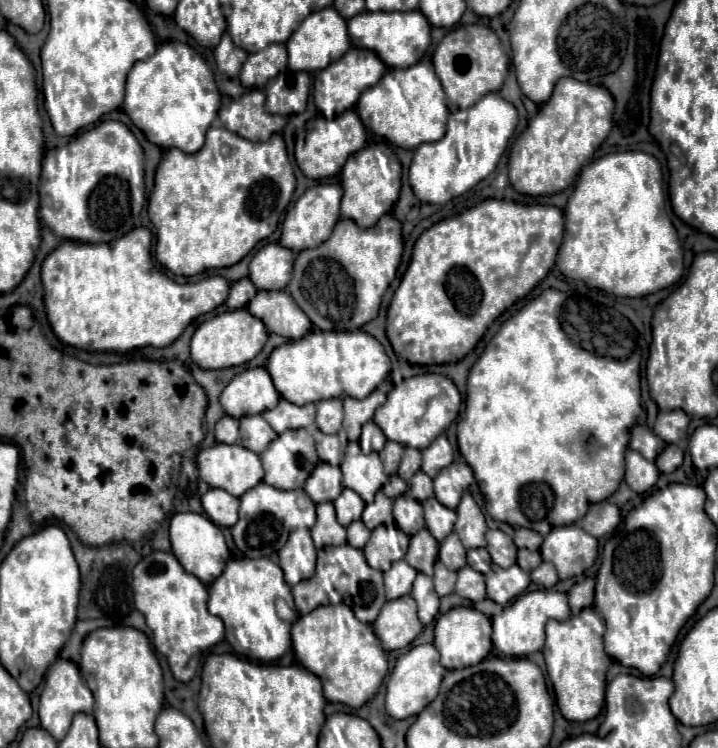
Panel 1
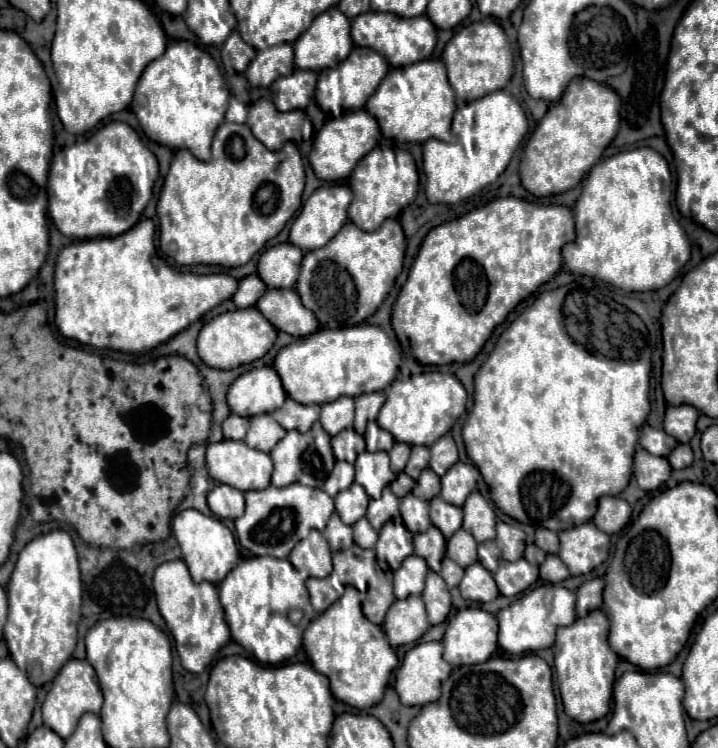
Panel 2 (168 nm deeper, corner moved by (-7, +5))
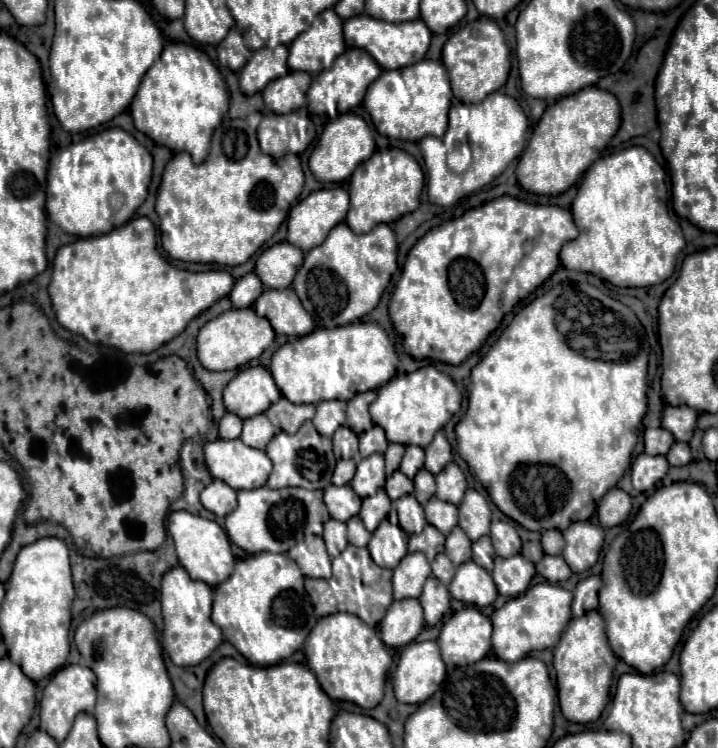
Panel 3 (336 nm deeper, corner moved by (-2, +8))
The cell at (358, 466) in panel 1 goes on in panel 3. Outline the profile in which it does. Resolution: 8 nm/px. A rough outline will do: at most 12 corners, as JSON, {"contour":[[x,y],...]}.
{"contour":[[384,456],[358,462],[350,486],[360,498],[384,486]]}

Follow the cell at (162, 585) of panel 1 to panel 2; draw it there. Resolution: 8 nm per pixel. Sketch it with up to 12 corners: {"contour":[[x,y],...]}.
{"contour":[[183,559],[153,573],[181,663],[203,673],[231,639],[217,587]]}

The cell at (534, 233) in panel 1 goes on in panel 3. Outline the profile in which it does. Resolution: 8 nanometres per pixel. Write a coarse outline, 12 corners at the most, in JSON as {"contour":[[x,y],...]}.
{"contour":[[512,196],[432,228],[396,351],[462,364],[552,276],[570,210]]}

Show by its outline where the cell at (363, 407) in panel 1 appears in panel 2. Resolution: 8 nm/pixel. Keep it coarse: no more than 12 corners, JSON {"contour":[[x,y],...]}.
{"contour":[[383,393],[355,399],[355,431],[365,433],[367,421],[385,403]]}

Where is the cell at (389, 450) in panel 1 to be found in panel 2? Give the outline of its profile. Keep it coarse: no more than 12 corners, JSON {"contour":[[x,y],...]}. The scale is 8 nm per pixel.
{"contour":[[395,443],[389,451],[393,473],[407,465],[411,445]]}

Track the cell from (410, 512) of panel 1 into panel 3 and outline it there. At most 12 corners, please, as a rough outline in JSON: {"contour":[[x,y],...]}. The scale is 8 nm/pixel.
{"contour":[[414,496],[393,502],[399,526],[406,534],[420,534],[426,526],[424,510]]}

